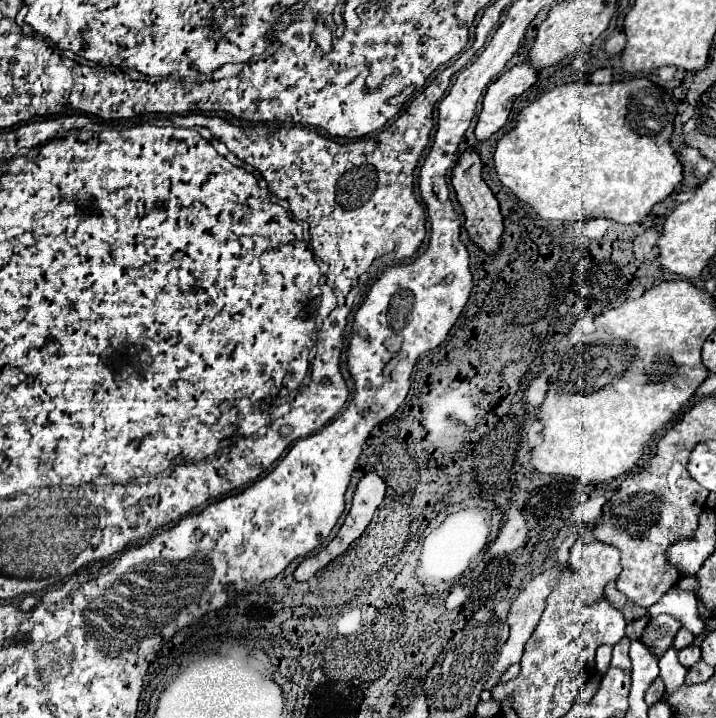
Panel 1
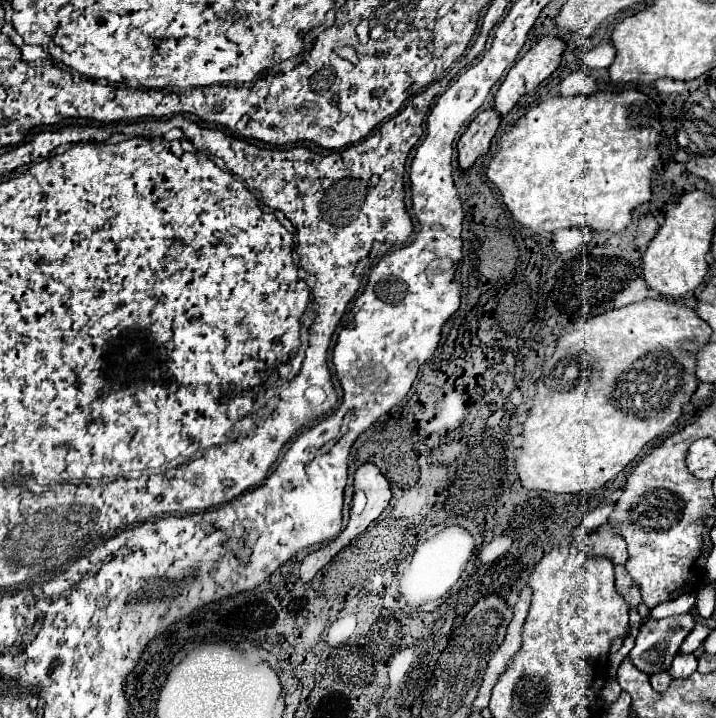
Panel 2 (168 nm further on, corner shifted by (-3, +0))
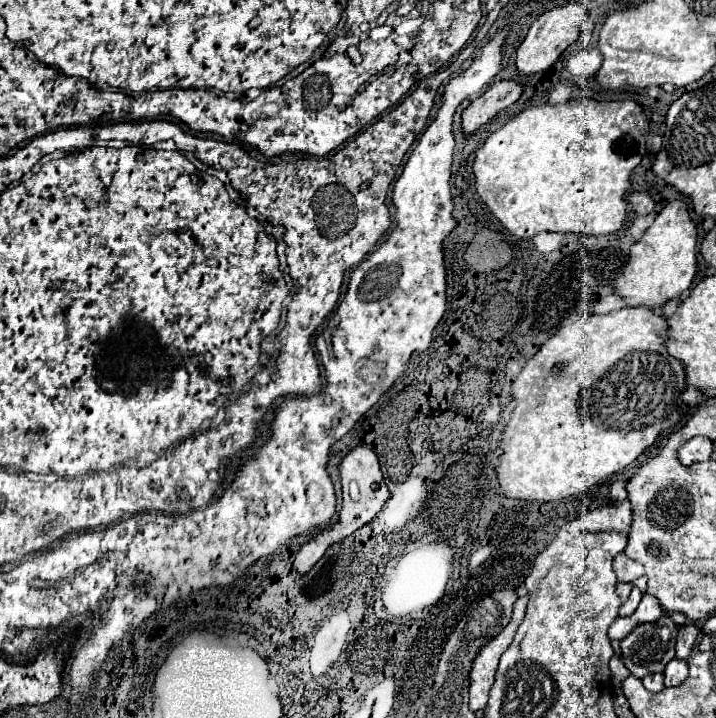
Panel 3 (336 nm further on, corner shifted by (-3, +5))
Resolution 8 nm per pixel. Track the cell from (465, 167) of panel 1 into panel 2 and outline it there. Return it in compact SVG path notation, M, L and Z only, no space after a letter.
M493 110L481 112L471 122L467 132L457 142L457 160L461 170L469 170L477 158L487 154L489 142L495 136L497 126L499 126L499 116Z

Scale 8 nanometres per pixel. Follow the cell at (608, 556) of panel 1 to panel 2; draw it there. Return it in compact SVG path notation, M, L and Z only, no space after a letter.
M609 524L601 526L599 530L595 532L589 532L585 534L584 530L576 528L573 533L574 541L579 543L579 546L589 552L589 556L603 556L607 560L611 560L615 566L617 564L623 564L627 562L627 546L625 546L625 540L613 532L613 528Z

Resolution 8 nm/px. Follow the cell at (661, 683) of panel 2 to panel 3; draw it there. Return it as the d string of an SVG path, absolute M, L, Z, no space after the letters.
M663 673L647 675L647 677L643 679L643 685L645 685L645 689L651 691L651 693L659 693L659 691L663 691L663 689L665 689L665 685L663 685Z

